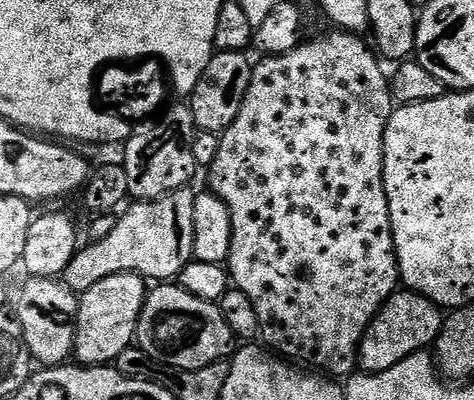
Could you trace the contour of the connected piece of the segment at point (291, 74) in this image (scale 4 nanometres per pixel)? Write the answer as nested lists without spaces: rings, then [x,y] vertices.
[[[328,31],[332,32],[326,33],[325,36],[316,36],[313,40],[305,39],[286,54],[264,56],[261,64],[257,63],[253,67],[250,90],[246,90],[242,110],[238,110],[238,118],[234,118],[234,122],[220,136],[218,154],[214,154],[214,162],[206,169],[206,176],[207,187],[218,198],[222,198],[222,202],[226,202],[230,210],[232,237],[226,267],[231,283],[238,290],[242,290],[246,298],[250,298],[254,314],[258,314],[258,326],[263,343],[273,353],[289,361],[299,362],[321,373],[341,378],[340,376],[348,375],[351,377],[353,375],[351,372],[357,371],[360,340],[364,337],[370,322],[378,314],[378,310],[391,298],[393,292],[397,291],[401,279],[400,268],[396,265],[396,247],[390,226],[390,206],[384,185],[384,135],[388,120],[394,111],[390,80],[386,72],[384,76],[383,70],[380,69],[381,61],[367,39],[361,38],[355,32]]]

